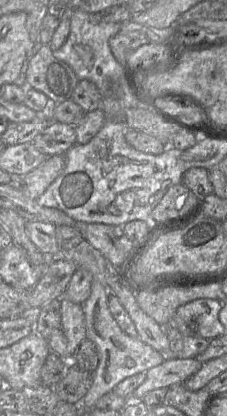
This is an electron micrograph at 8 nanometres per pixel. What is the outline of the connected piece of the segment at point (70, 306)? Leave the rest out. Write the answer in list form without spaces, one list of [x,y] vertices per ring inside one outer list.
[[[66,298],[60,299],[60,329],[66,338],[65,359],[71,360],[78,345],[85,339],[86,330],[81,304]]]

